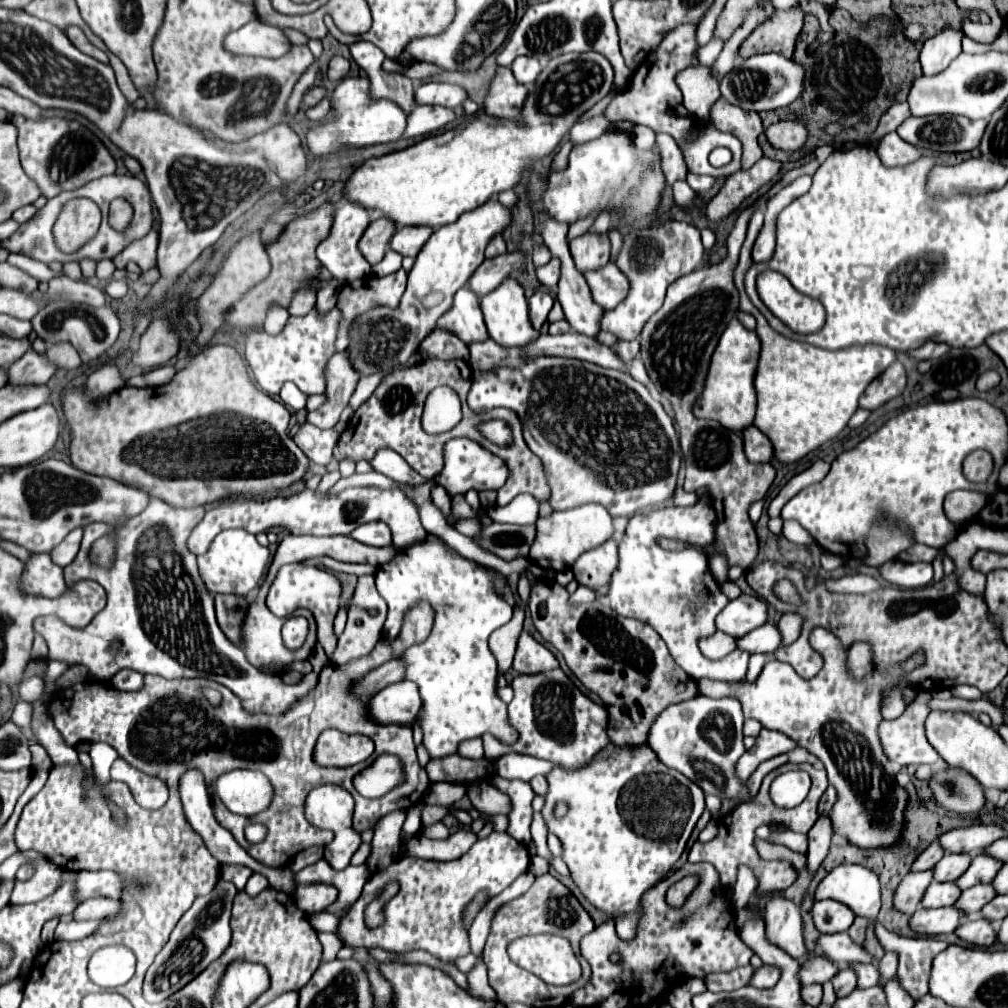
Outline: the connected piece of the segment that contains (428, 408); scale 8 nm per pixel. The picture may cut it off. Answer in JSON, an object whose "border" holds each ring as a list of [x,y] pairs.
{"border":[[[441,388],[427,396],[423,410],[423,426],[429,434],[441,434],[461,420],[461,404],[453,390]]]}

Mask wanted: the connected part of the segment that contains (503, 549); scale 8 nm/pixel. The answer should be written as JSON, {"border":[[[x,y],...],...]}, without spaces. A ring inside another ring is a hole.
{"border":[[[493,522],[491,526],[483,526],[481,538],[475,540],[481,548],[511,560],[517,556],[529,556],[529,548],[537,538],[535,524],[515,526],[515,524],[499,524]]]}

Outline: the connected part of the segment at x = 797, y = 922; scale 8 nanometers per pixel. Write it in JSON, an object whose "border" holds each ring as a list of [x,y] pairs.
{"border":[[[771,896],[763,916],[765,934],[771,944],[777,944],[777,948],[783,948],[793,958],[805,958],[809,954],[801,936],[801,914],[791,900]]]}

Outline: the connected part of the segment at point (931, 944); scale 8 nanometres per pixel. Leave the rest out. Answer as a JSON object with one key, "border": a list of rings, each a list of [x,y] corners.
{"border":[[[877,926],[877,938],[885,950],[899,952],[899,982],[909,992],[913,1000],[919,1000],[929,992],[929,968],[935,954],[945,950],[949,944],[937,938],[903,938],[897,934],[889,934],[885,928]]]}

